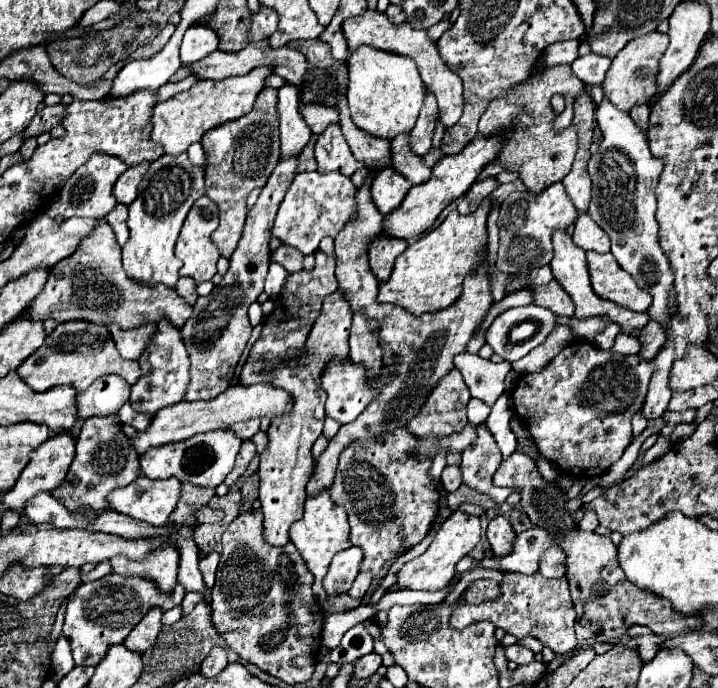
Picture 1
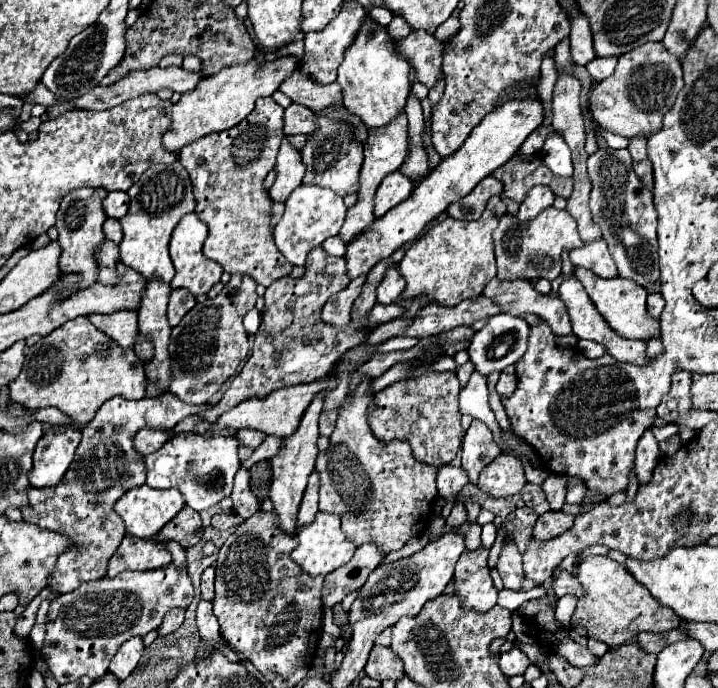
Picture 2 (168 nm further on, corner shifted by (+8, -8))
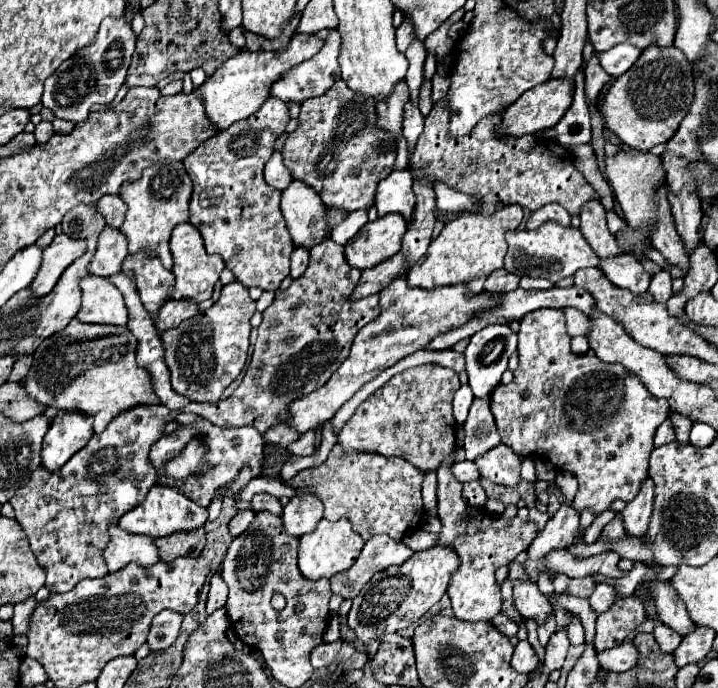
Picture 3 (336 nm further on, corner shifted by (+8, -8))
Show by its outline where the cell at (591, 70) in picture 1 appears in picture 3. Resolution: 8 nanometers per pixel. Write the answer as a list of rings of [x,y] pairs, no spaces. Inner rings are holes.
[[[615,45],[615,49],[609,49],[605,53],[599,53],[599,63],[605,69],[605,73],[609,73],[613,79],[617,79],[619,75],[623,75],[631,63],[637,61],[641,49],[635,49],[633,45]]]

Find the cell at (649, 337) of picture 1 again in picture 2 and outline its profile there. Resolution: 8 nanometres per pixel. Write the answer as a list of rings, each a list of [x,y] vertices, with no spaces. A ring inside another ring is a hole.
[[[651,293],[651,295],[647,297],[647,311],[649,311],[651,317],[659,319],[663,307],[665,307],[665,299],[661,297],[661,293]]]

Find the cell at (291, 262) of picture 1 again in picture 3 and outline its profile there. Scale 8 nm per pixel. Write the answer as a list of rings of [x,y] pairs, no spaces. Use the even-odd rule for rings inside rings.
[[[269,97],[255,115],[203,141],[203,145],[199,145],[183,161],[187,175],[193,181],[193,197],[189,201],[191,203],[189,223],[193,223],[201,231],[207,253],[221,255],[225,259],[225,267],[233,271],[237,281],[241,281],[247,287],[261,287],[263,291],[275,291],[279,283],[289,275],[289,253],[293,241],[289,237],[283,215],[279,211],[281,191],[269,187],[263,179],[263,167],[273,155],[273,145],[277,137],[285,133],[289,119],[291,117],[287,103],[283,103],[277,97]]]

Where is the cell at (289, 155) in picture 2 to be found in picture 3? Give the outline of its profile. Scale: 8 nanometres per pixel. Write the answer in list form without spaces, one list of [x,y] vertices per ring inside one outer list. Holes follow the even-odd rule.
[[[293,179],[281,193],[281,213],[295,245],[311,249],[327,237],[323,233],[323,201],[303,181]]]

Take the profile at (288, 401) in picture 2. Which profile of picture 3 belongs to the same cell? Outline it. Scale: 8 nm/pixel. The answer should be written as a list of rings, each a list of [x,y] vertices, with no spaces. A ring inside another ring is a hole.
[[[403,277],[393,279],[379,293],[381,315],[375,321],[367,323],[357,333],[357,337],[353,339],[349,357],[329,377],[329,381],[323,387],[311,391],[305,397],[299,397],[299,399],[291,401],[291,405],[287,407],[287,417],[283,419],[285,425],[295,429],[297,433],[305,433],[305,431],[313,429],[317,423],[323,423],[323,421],[331,419],[337,413],[337,409],[345,401],[349,401],[361,389],[363,383],[377,377],[379,371],[397,363],[401,357],[423,349],[437,333],[443,333],[443,331],[465,325],[469,321],[469,317],[473,317],[479,309],[483,309],[483,305],[491,305],[491,301],[487,301],[487,295],[489,293],[467,297],[465,295],[465,285],[435,287],[431,291],[413,289],[405,283]]]

